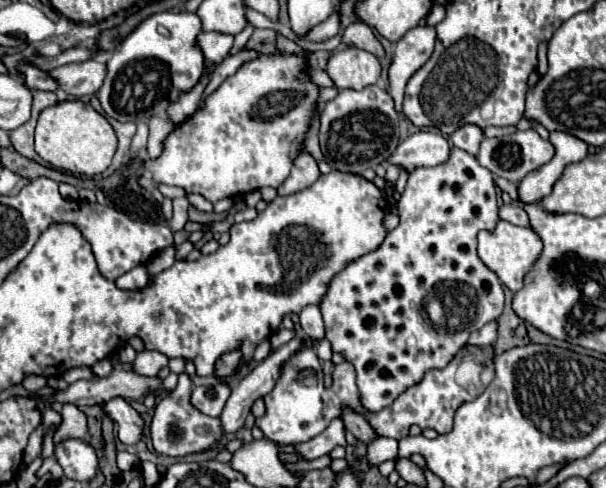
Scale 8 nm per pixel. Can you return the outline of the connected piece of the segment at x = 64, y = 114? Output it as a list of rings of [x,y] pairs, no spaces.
[[[71,99],[61,101],[53,107],[47,107],[37,121],[35,129],[35,151],[37,155],[47,161],[51,167],[67,171],[71,175],[93,177],[103,173],[117,149],[117,137],[109,121],[97,113],[91,105]]]

